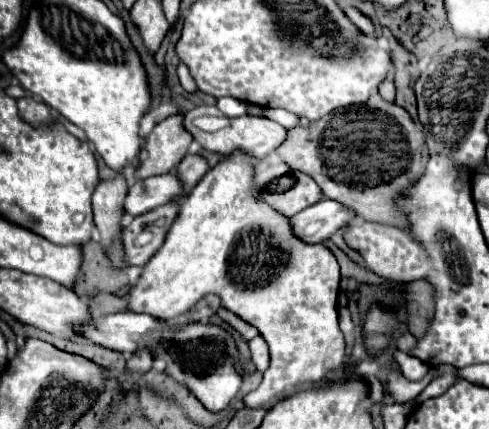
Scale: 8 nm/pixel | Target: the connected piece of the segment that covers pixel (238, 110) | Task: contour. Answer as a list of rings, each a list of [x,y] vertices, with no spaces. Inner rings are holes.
[[[220,97],[216,101],[216,105],[228,117],[236,117],[236,115],[246,115],[248,113],[248,103],[240,103],[238,99],[232,99],[232,97]]]

